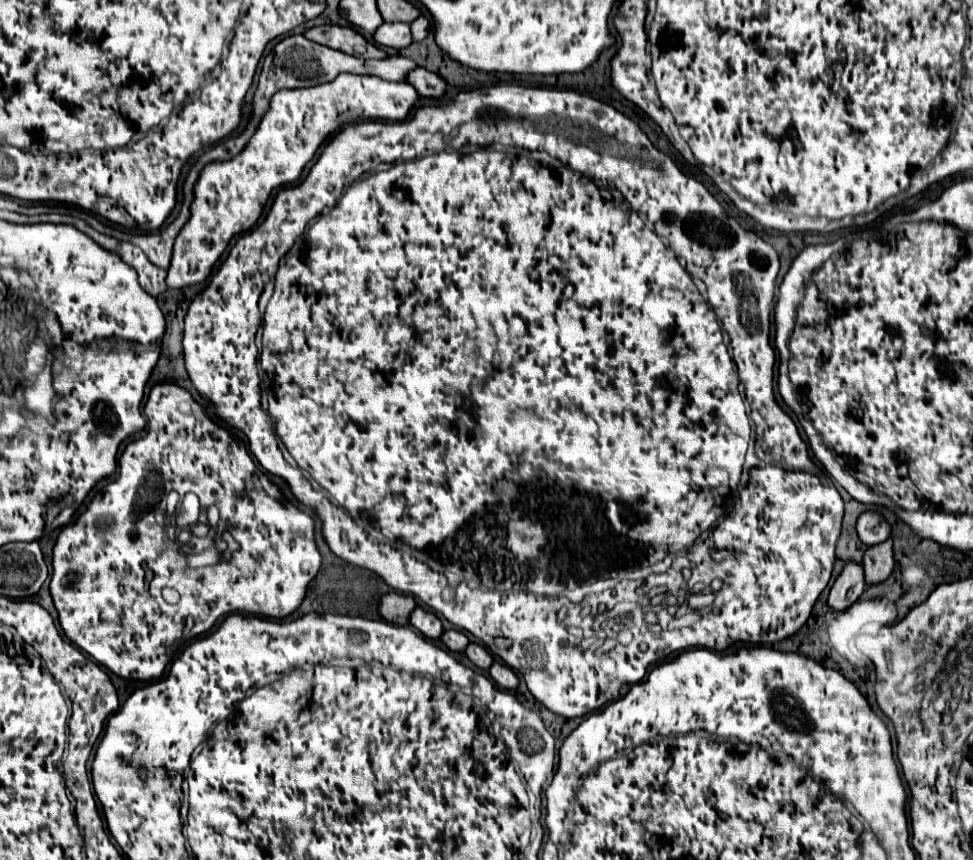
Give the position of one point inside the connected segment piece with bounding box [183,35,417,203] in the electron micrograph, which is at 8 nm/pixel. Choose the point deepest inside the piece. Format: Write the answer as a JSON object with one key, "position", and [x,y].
{"position":[294,62]}

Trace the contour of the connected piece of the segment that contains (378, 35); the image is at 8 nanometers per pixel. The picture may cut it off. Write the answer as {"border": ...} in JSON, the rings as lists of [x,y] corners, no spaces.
{"border":[[[383,23],[373,33],[373,41],[379,47],[391,47],[391,49],[405,49],[411,45],[411,33],[407,23]]]}

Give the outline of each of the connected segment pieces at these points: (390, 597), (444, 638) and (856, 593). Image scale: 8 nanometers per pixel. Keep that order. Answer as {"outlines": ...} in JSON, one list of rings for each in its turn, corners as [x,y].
{"outlines":[[[[387,593],[379,599],[379,615],[395,625],[407,625],[409,623],[409,615],[415,609],[415,601],[409,595],[403,593]]],[[[455,629],[445,631],[439,639],[441,639],[441,643],[443,643],[449,651],[463,651],[463,649],[467,647],[467,643],[469,643],[467,635],[461,633],[461,631],[455,631]]],[[[847,563],[829,591],[827,605],[833,611],[845,611],[861,597],[863,591],[865,591],[865,577],[863,577],[861,565]]]]}

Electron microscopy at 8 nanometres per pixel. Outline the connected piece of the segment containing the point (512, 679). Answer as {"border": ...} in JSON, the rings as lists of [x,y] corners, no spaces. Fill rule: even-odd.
{"border":[[[495,661],[495,663],[489,667],[489,675],[491,675],[491,679],[493,679],[499,687],[503,687],[503,689],[515,689],[515,687],[519,685],[517,675],[515,675],[507,665],[503,665],[503,663],[499,663],[499,661]]]}

